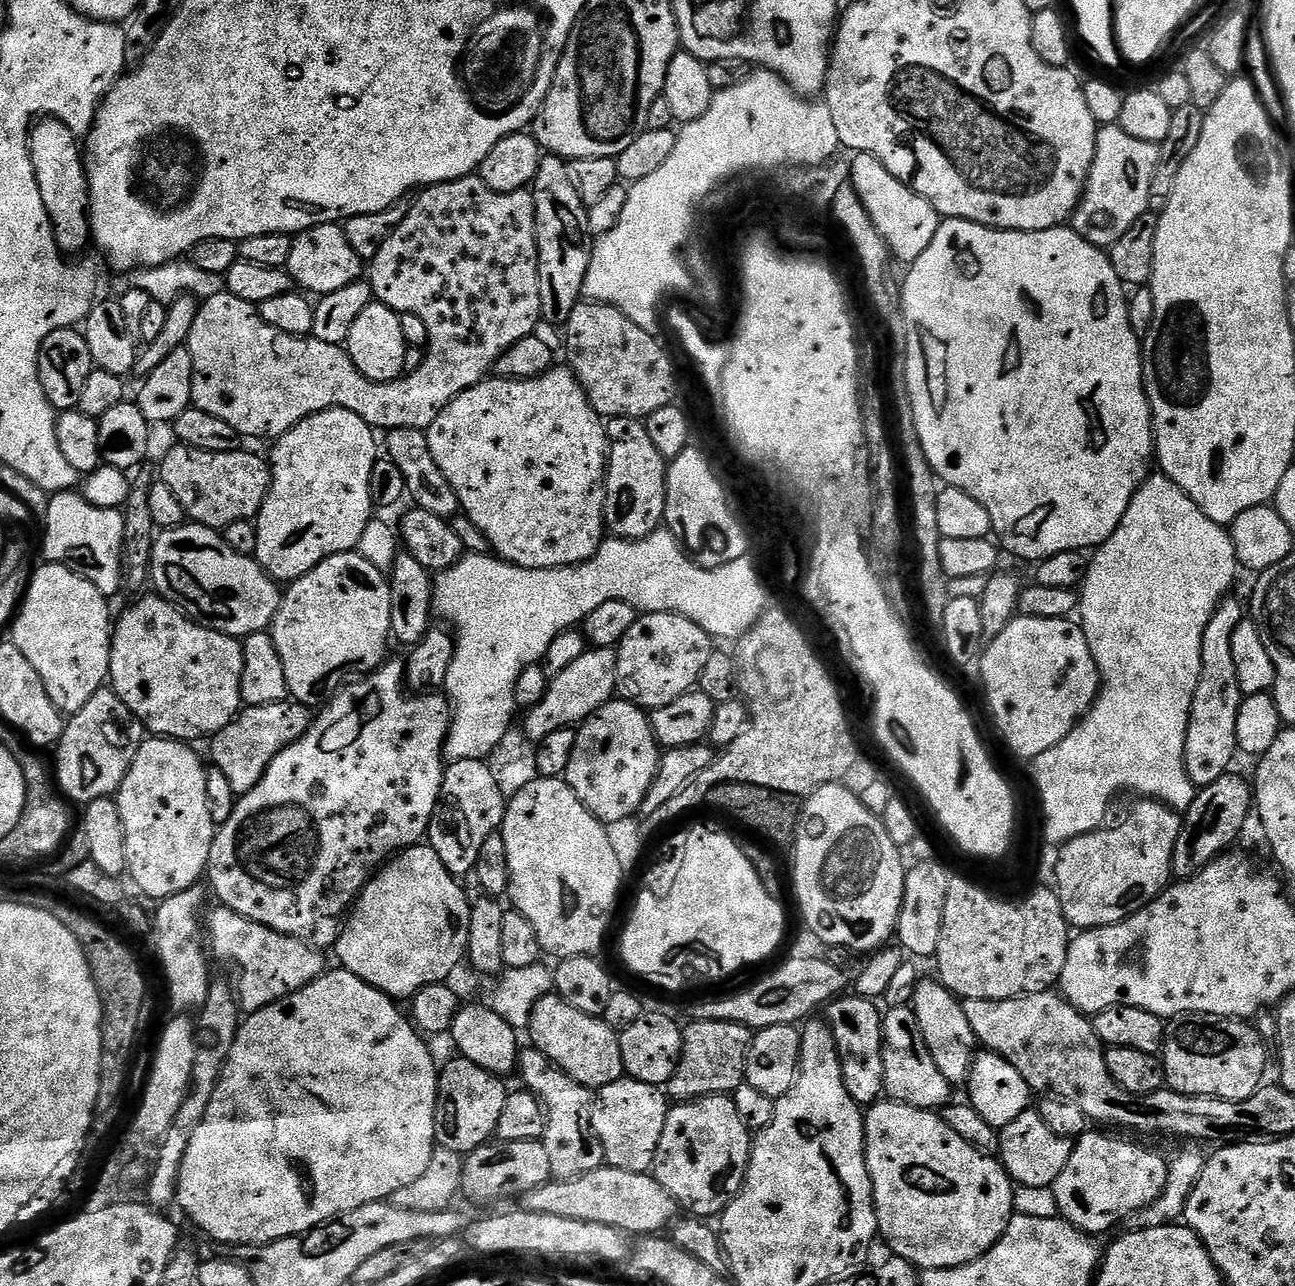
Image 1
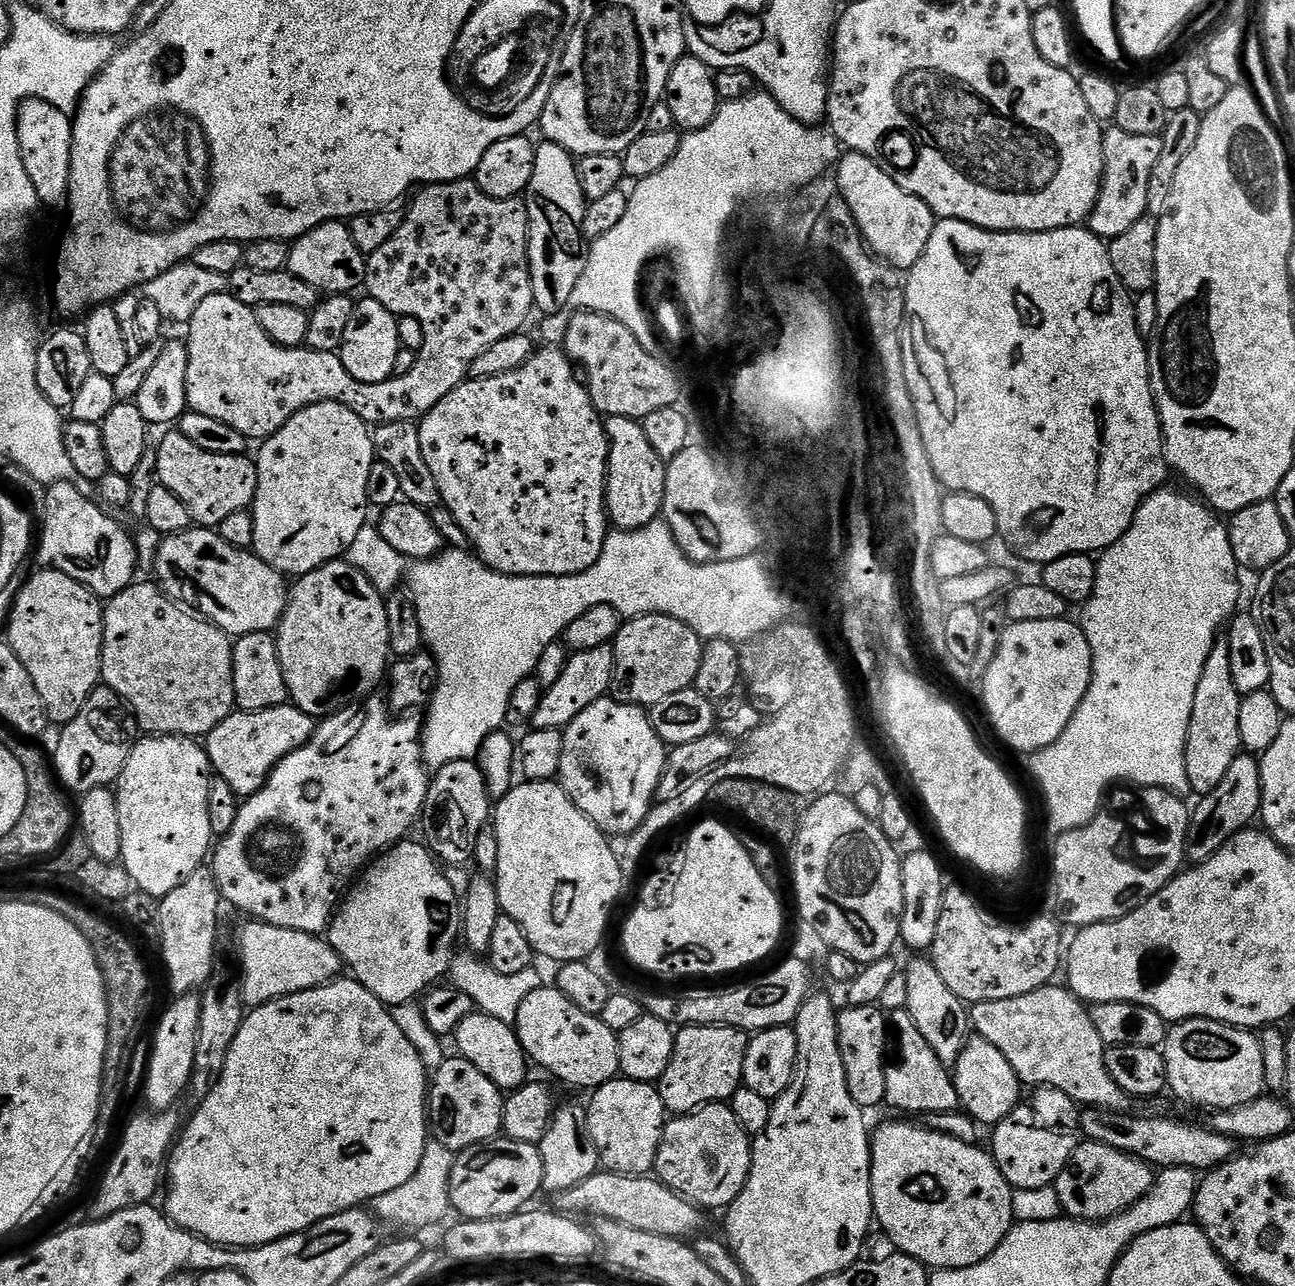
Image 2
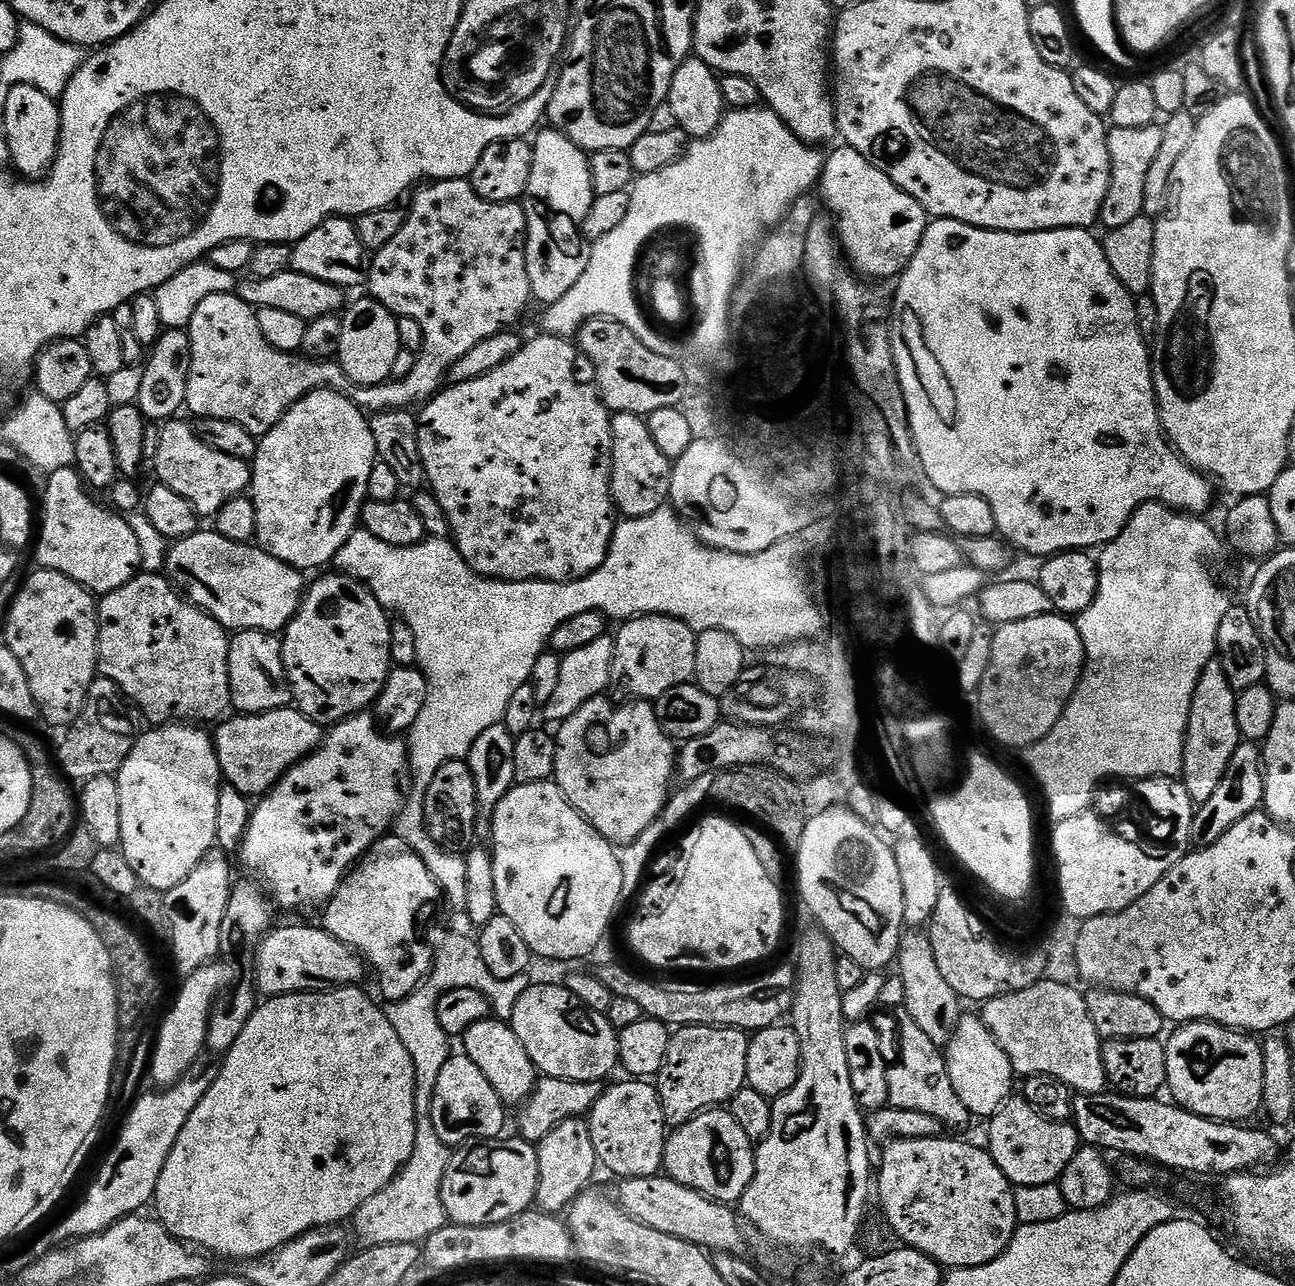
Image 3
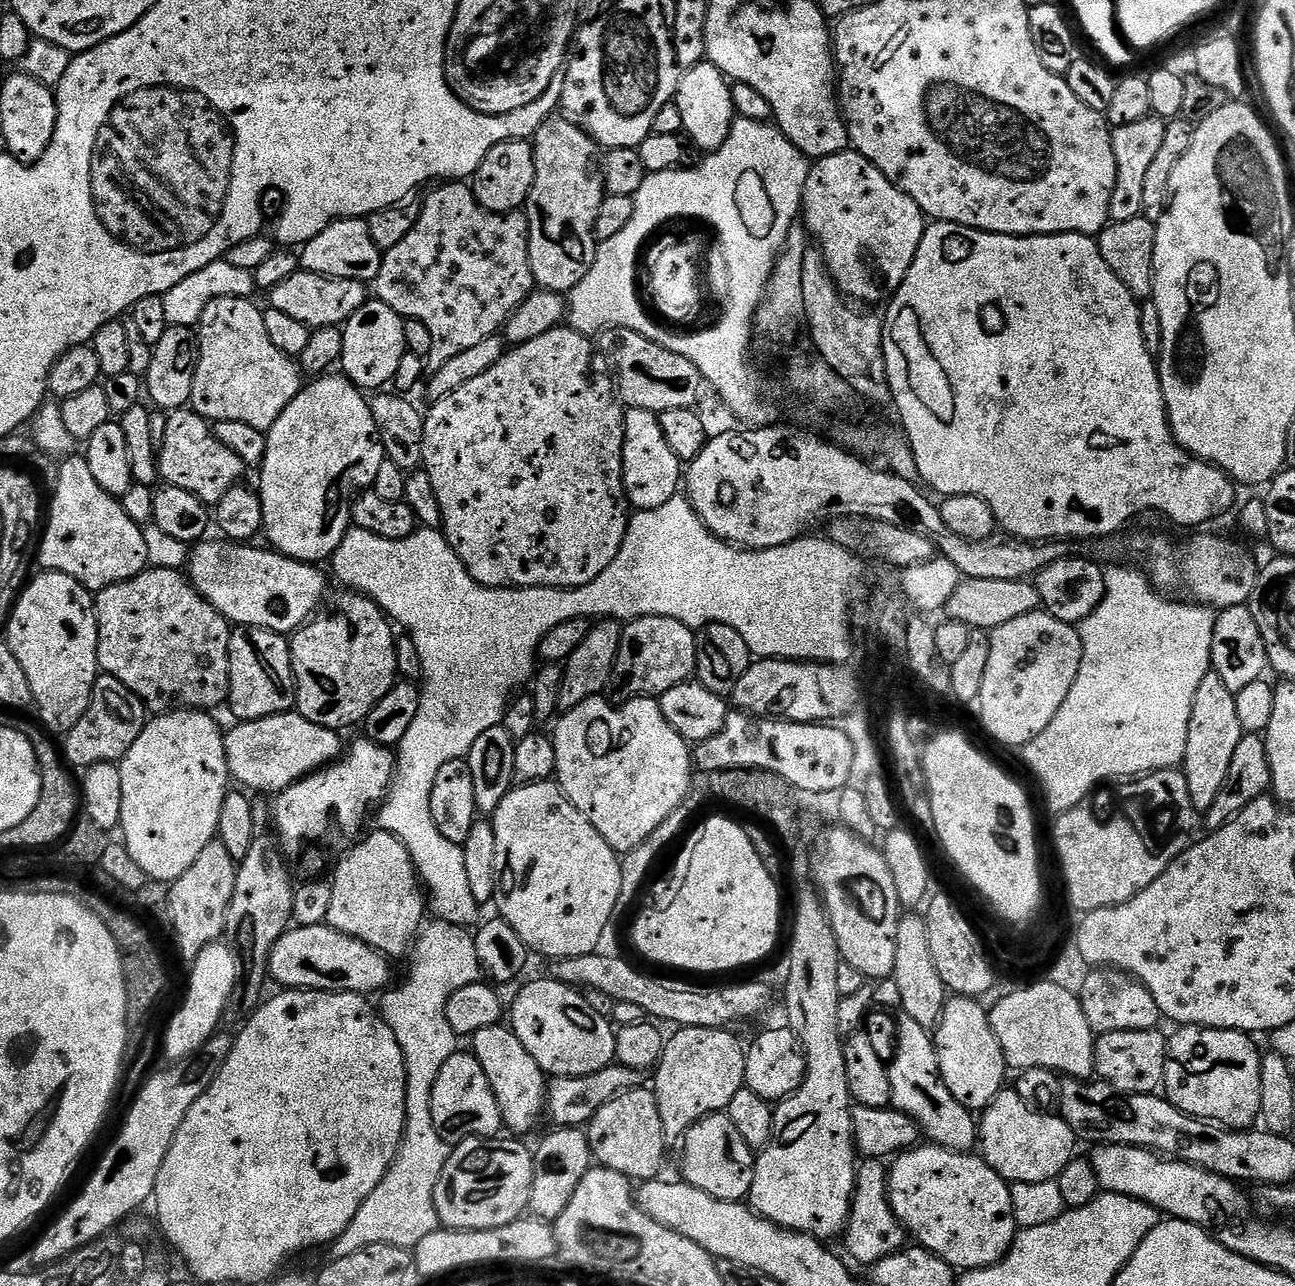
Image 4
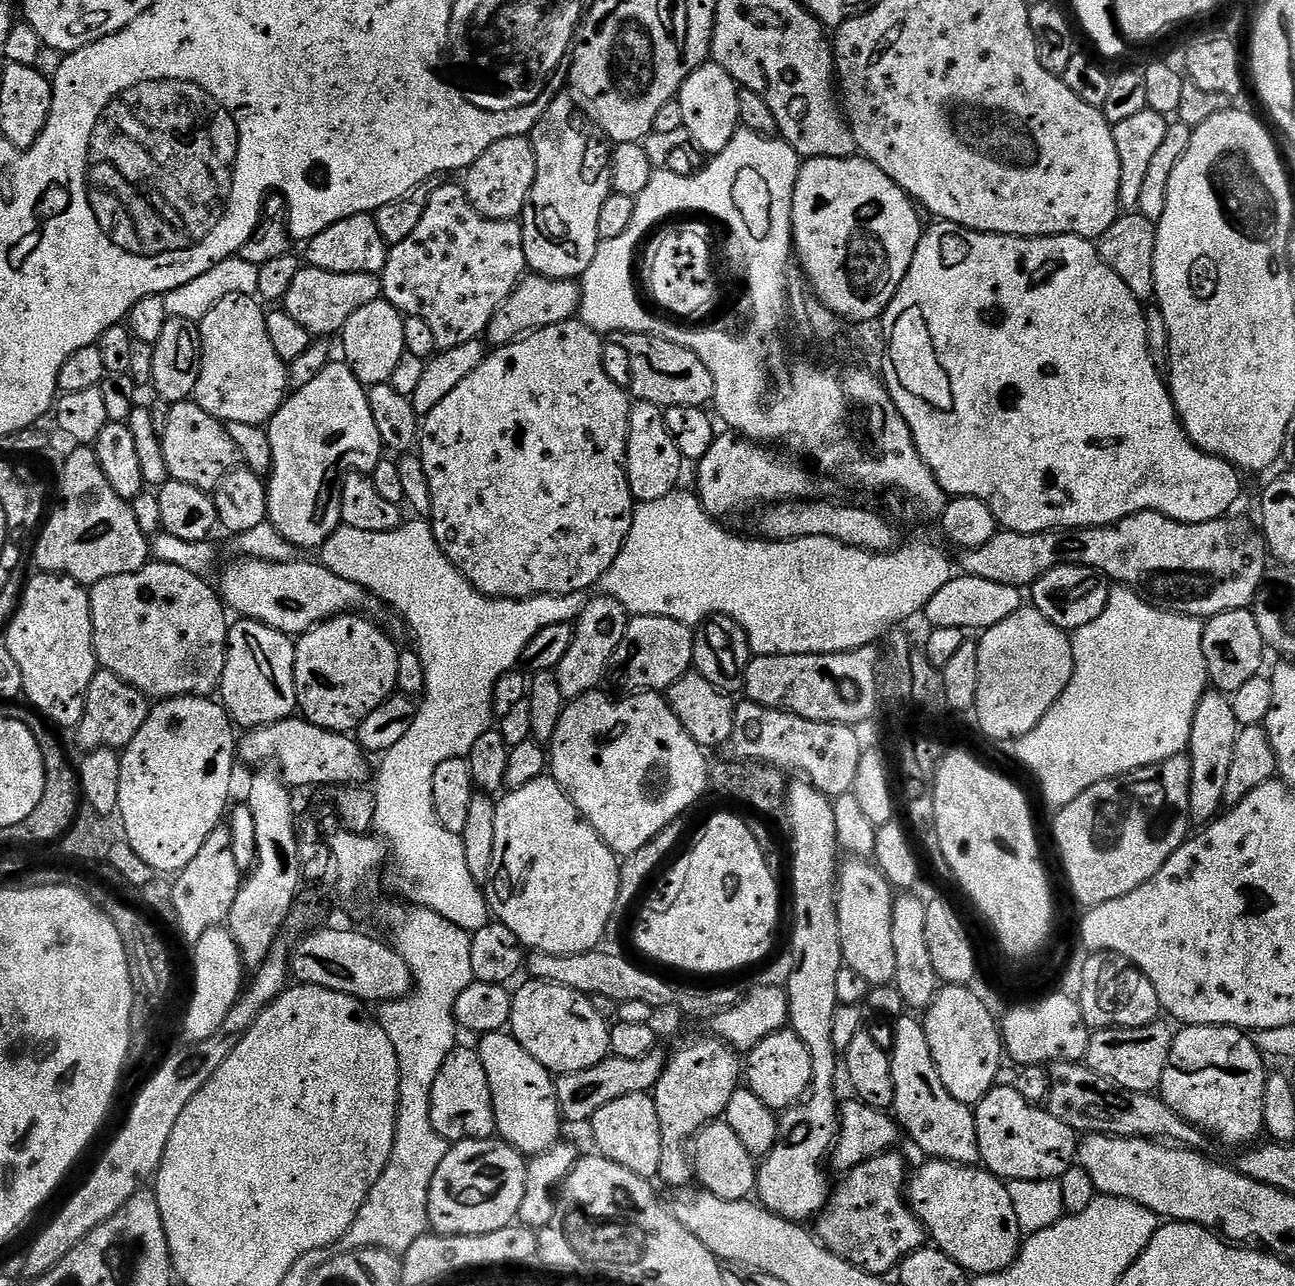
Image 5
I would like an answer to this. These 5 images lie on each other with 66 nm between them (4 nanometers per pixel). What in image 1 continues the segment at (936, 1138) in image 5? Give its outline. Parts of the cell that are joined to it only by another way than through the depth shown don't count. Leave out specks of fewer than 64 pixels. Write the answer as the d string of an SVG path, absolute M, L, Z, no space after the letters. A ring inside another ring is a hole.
M911 1007L888 1008L883 1013L882 1019L884 1021L884 1090L887 1099L929 1110L945 1107L953 1099L953 1085L948 1084L946 1078L942 1078L942 1070L934 1066L934 1058L930 1058L930 1050L926 1050L926 1042L922 1038L918 1018L912 1013Z

